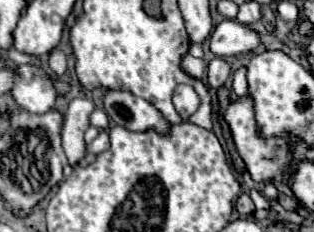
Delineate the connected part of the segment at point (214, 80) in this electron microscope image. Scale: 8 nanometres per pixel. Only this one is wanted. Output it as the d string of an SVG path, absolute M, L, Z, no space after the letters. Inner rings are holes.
M221 57L213 59L213 61L207 65L207 81L209 81L209 85L215 87L215 89L219 89L219 87L227 81L229 75L231 75L231 65L229 65L225 59L221 59Z

